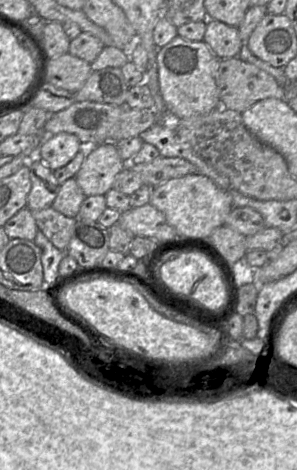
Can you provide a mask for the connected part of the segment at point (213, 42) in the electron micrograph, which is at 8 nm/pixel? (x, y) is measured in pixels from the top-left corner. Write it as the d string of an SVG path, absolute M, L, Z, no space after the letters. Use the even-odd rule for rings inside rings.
M207 19L203 41L220 60L239 57L244 44L238 27L214 19Z

